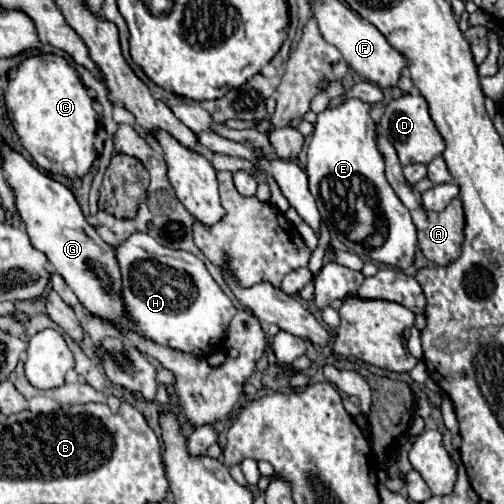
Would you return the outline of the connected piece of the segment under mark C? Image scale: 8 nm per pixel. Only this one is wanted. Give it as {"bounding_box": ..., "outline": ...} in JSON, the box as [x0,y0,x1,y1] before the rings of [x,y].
{"bounding_box":[4,53,98,177],"outline":[[[56,53],[26,57],[4,91],[8,117],[40,169],[64,177],[82,177],[90,171],[96,151],[94,137],[98,129],[92,99],[82,85],[78,71]]]}

